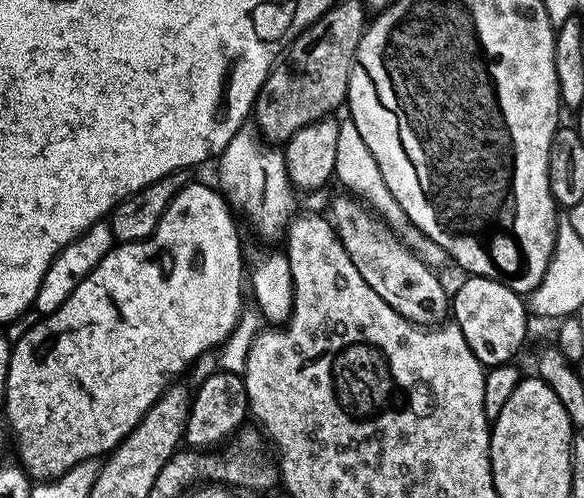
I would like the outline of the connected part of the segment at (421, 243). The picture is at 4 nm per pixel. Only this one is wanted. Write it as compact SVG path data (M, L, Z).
M354 128L340 129L337 136L337 164L335 165L335 178L340 182L344 191L350 192L354 197L362 200L376 215L379 215L390 227L393 227L405 239L407 246L419 255L426 266L440 268L448 265L447 254L440 246L433 244L429 236L425 236L405 216L401 204L393 200L393 192L389 192L389 184L385 184L385 176L381 176L381 168L373 165L369 148L365 148L365 140L361 140L361 132Z

